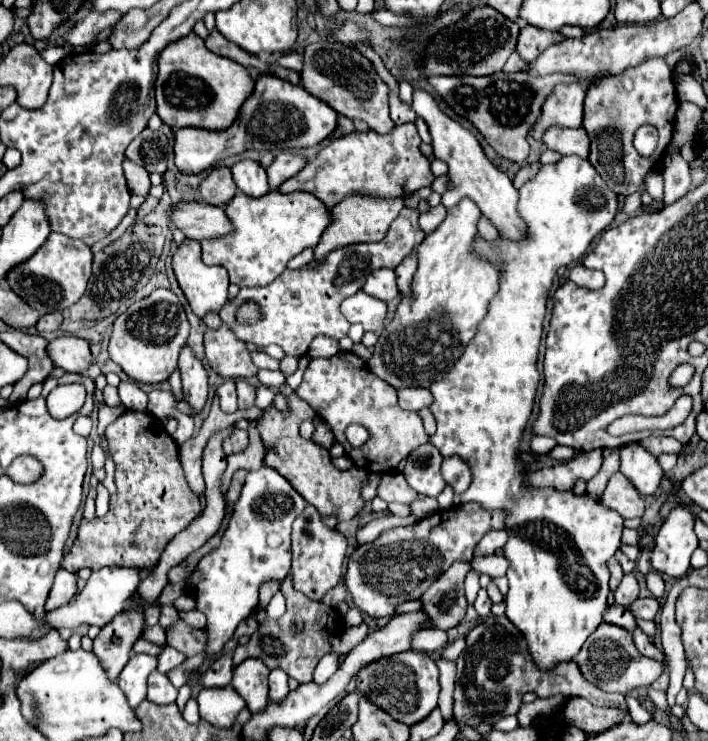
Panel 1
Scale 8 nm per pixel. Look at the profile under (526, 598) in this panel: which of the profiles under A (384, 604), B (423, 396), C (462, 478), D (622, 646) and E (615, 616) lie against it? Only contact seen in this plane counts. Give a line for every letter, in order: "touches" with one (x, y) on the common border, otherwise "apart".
A: touches (485, 509)
B: touches (432, 398)
C: touches (469, 469)
D: touches (586, 641)
E: touches (603, 611)

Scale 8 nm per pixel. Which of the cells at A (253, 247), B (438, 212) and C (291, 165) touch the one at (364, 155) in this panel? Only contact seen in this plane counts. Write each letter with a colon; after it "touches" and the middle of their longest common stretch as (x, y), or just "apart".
A: touches (308, 192)
B: apart
C: touches (293, 175)

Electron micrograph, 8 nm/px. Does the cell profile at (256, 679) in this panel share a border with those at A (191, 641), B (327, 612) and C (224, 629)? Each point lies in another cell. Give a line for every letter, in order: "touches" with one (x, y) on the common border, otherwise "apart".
A: apart
B: touches (255, 657)
C: apart

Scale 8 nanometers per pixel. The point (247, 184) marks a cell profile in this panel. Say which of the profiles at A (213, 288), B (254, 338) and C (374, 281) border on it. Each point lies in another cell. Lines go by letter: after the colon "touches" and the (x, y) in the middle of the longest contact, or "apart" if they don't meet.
A: apart
B: apart
C: apart

